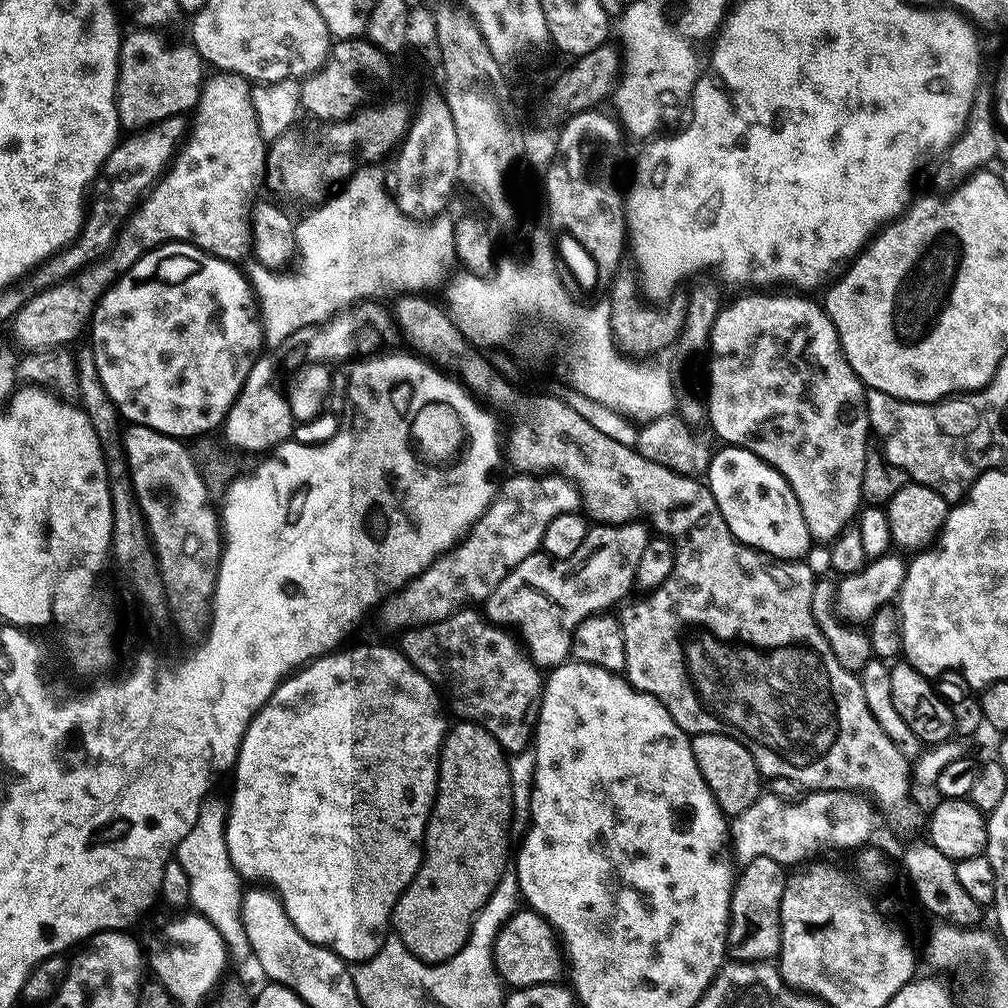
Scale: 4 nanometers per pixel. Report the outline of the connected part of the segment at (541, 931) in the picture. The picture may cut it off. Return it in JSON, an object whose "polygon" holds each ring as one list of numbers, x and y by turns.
{"polygon":[[518,910,500,928,494,959,503,983,513,989,557,983,561,979,560,971,566,968,566,956,556,929,546,918,531,910]]}

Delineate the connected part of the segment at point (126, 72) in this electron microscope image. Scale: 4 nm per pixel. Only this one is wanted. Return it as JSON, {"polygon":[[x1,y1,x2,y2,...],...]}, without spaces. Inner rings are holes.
{"polygon":[[132,30,120,42,120,65,116,76,116,109,120,112,120,127,124,130,151,128,171,116,184,116,195,109,200,90,206,79,206,65,195,48,180,44,167,44,156,30]]}

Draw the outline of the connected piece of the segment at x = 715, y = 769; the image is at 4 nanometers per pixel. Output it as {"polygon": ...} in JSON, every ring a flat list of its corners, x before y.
{"polygon":[[717,732,695,733,691,741,694,762,698,762,698,770,724,815,731,818,742,814,742,810,750,810,750,806,754,806,762,794,762,777,750,750,746,750,746,746,732,736]]}

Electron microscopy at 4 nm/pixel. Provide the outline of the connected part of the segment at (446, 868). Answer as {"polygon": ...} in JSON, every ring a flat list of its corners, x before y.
{"polygon":[[456,722,453,728,451,725,447,729,444,745,440,747,436,800,432,804,432,815,428,817,428,828,424,832,424,861,392,911,391,927,395,935,419,960,427,964,440,964,462,950,472,935,474,914,484,909,505,868,509,867,508,836,513,813,508,763,509,757,500,743,482,726]]}

